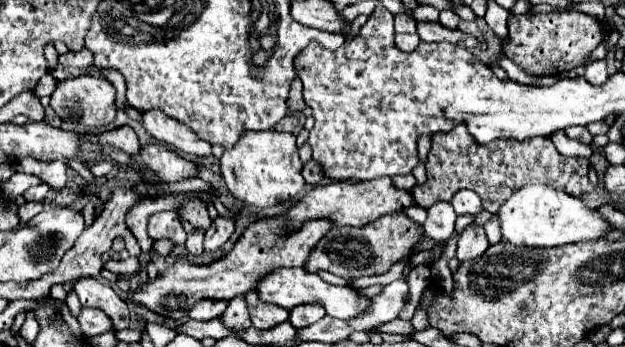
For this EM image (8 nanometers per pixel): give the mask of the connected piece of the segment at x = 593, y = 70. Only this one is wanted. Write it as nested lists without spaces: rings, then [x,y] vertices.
[[[598,60],[598,62],[592,62],[588,64],[586,68],[586,76],[584,76],[588,82],[600,86],[608,80],[608,72],[606,72],[606,60]]]

